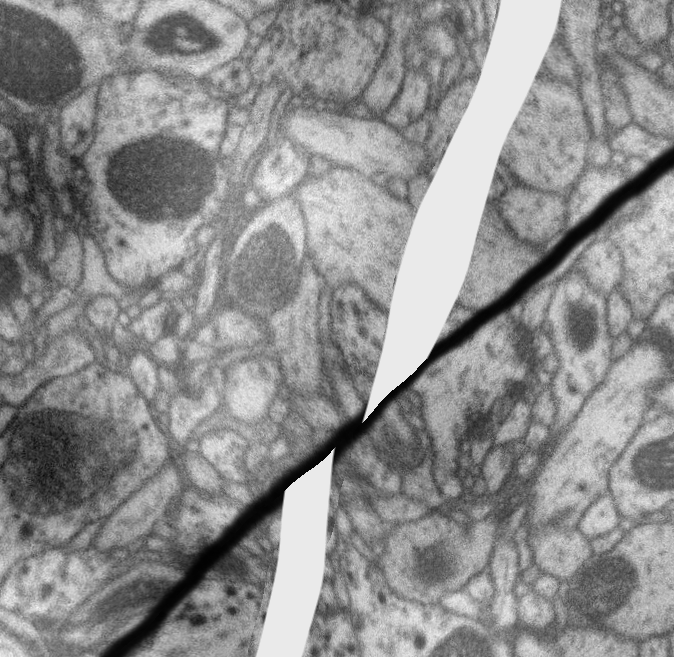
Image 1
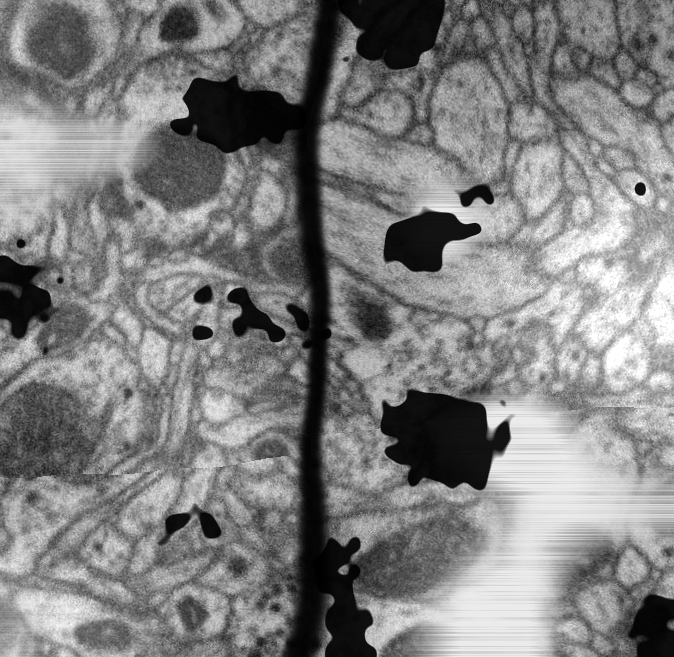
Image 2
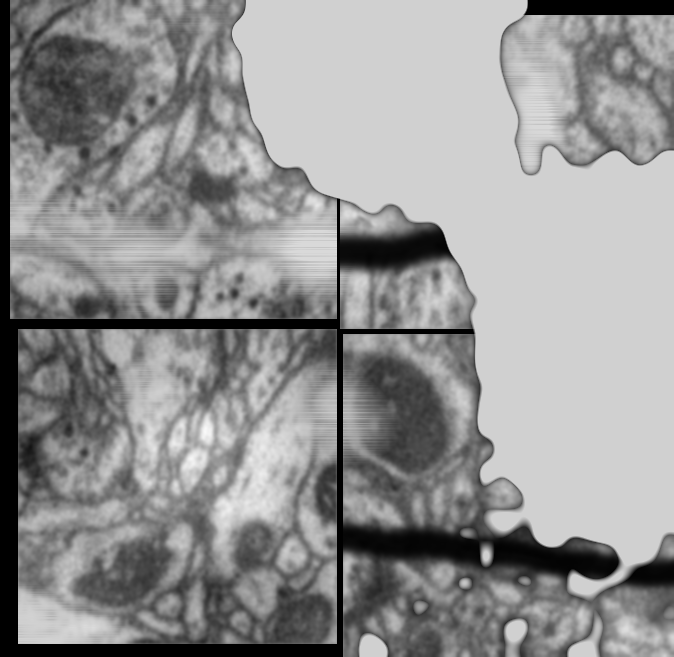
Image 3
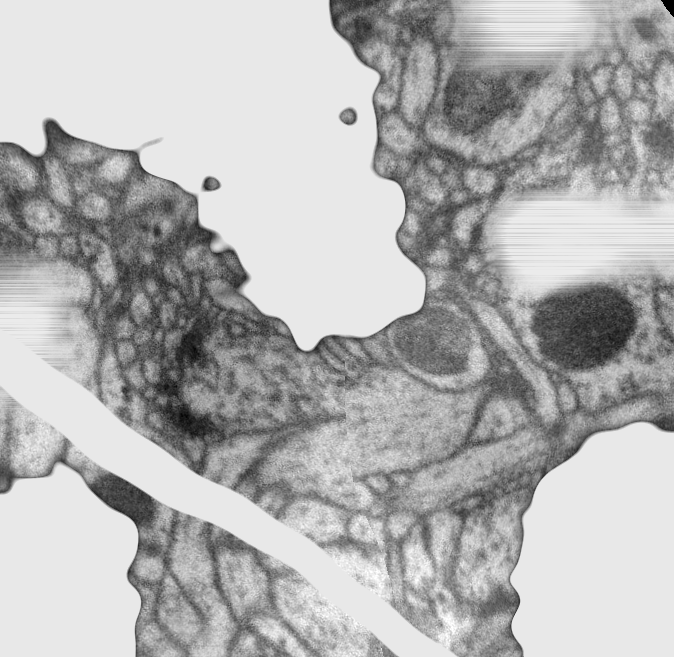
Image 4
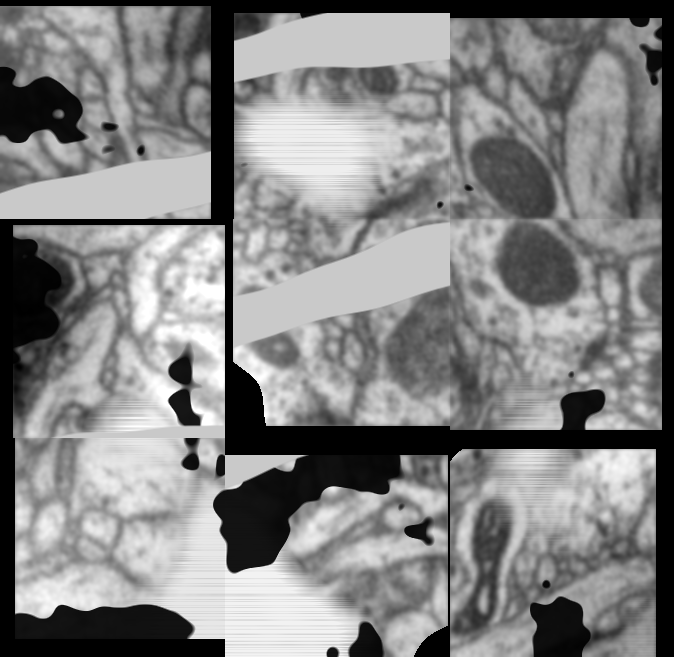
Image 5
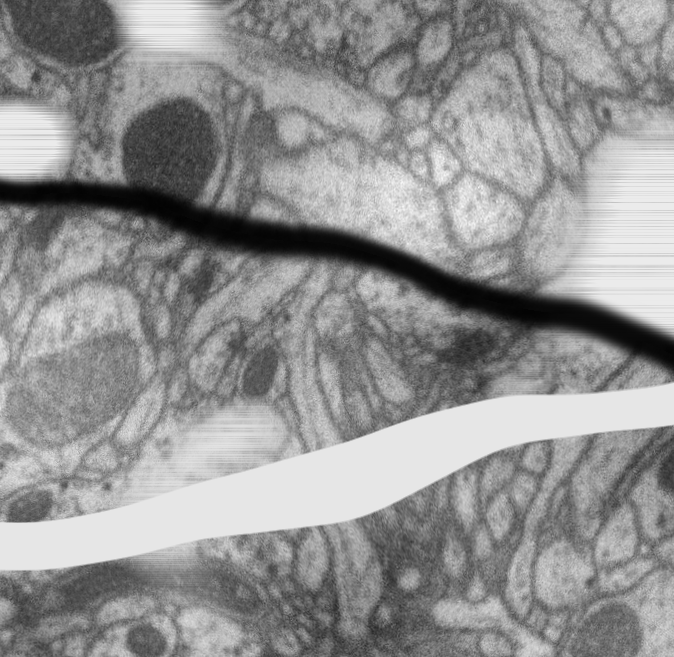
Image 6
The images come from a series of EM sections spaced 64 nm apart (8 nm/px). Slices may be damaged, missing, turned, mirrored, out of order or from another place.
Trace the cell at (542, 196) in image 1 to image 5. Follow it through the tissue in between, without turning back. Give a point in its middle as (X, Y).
(151, 553)

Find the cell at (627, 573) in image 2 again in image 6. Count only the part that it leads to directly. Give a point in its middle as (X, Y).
(618, 541)

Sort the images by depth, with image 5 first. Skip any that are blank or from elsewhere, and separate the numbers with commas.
5, 6, 4, 1, 3, 2

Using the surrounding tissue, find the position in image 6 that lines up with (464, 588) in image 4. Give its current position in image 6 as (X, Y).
(401, 6)

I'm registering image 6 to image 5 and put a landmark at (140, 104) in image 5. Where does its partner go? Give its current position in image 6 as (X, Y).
(565, 500)

